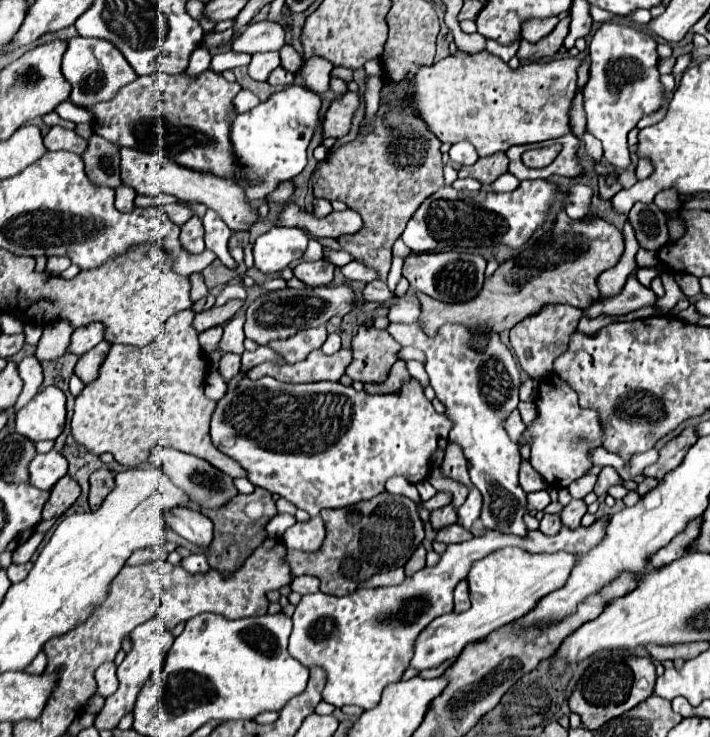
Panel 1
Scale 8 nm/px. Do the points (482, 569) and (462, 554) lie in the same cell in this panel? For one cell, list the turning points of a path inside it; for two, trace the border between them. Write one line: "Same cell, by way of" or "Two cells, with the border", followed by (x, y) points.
Two cells, with the border (466, 579), (469, 570), (477, 560), (495, 553), (501, 548), (517, 547), (532, 553), (555, 553), (560, 551)

